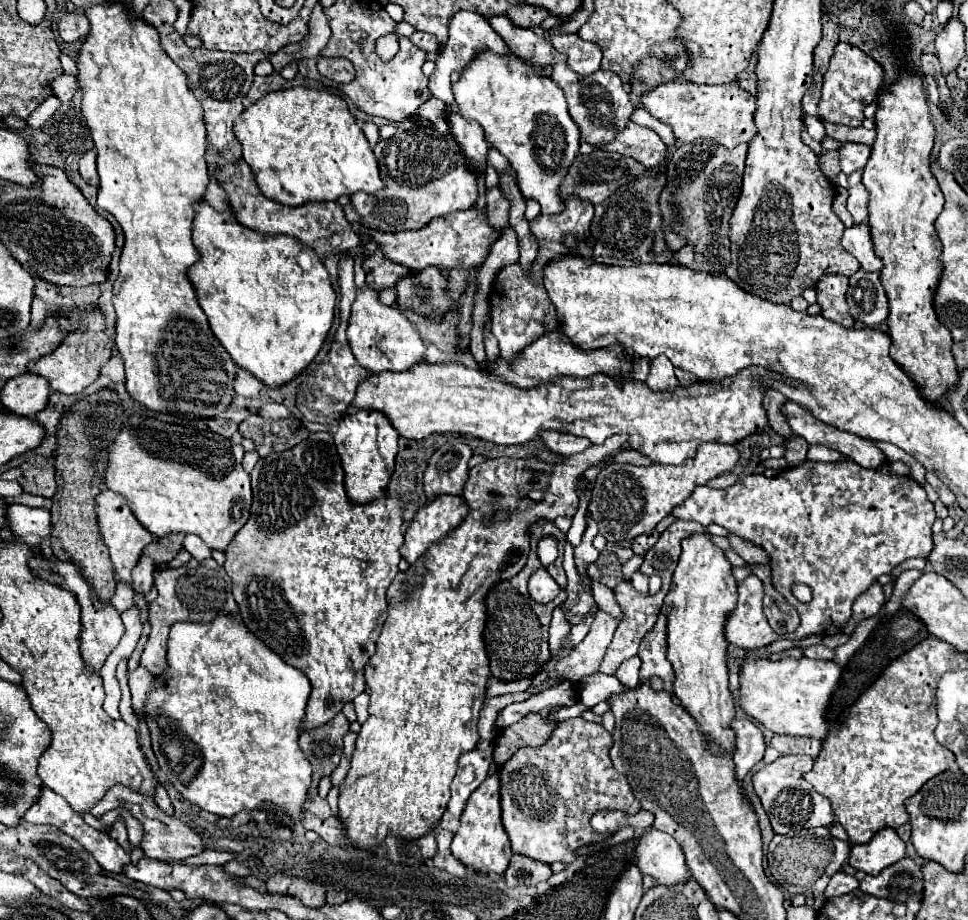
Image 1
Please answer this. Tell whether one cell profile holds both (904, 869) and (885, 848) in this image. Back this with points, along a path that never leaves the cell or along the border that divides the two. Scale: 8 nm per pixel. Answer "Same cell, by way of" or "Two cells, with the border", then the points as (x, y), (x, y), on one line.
Two cells, with the border (867, 875), (878, 876), (885, 868), (888, 868), (889, 866), (892, 866), (893, 864), (899, 862), (899, 860), (902, 860), (903, 858), (907, 857)

